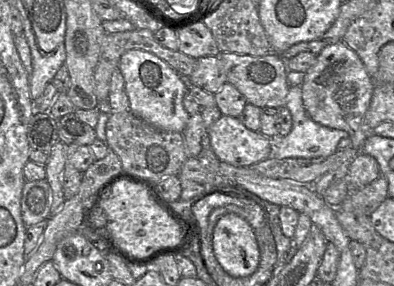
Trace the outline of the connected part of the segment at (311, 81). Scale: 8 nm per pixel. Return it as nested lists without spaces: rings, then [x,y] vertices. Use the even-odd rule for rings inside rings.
[[[342,41],[324,47],[315,65],[304,74],[301,88],[308,115],[321,125],[348,132],[352,147],[361,152],[367,134],[371,133],[364,129],[364,118],[373,96],[374,81],[357,53]]]

